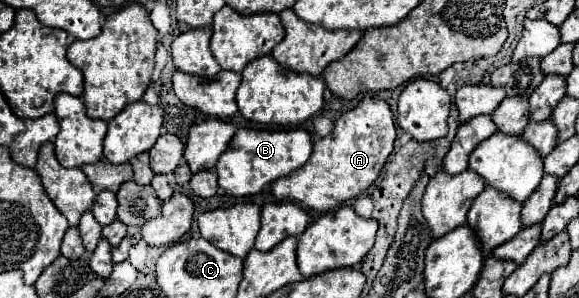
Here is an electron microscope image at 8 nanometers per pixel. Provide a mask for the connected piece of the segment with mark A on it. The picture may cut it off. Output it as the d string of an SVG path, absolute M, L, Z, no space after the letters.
M364 96L356 108L344 112L334 130L314 142L308 162L292 174L272 182L272 194L280 200L296 200L316 212L328 212L364 192L380 174L386 158L394 150L396 126L390 106L376 96Z

